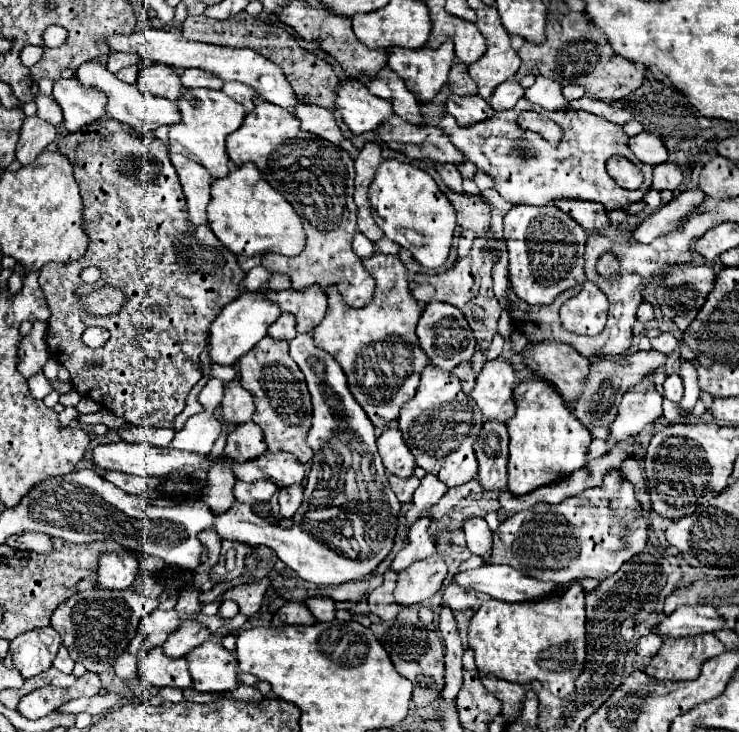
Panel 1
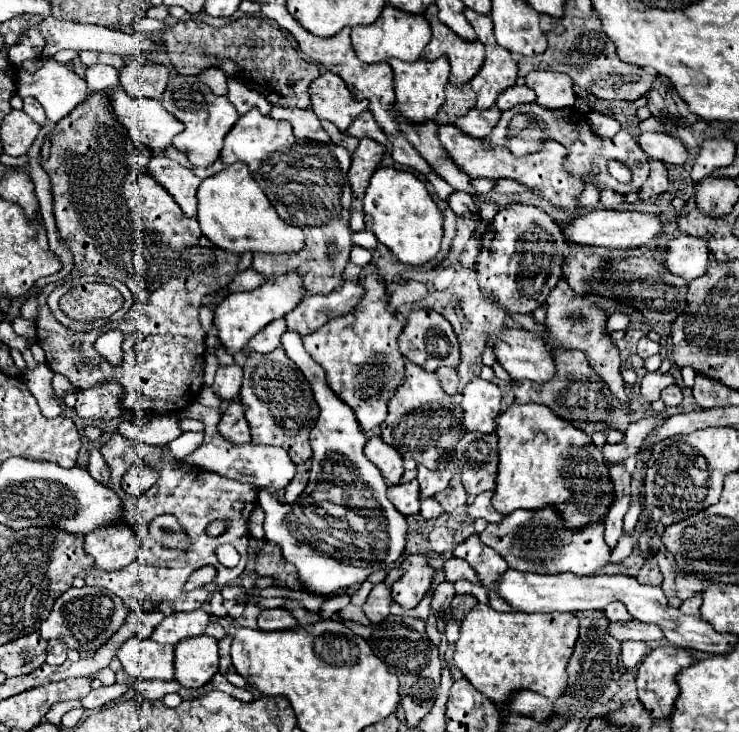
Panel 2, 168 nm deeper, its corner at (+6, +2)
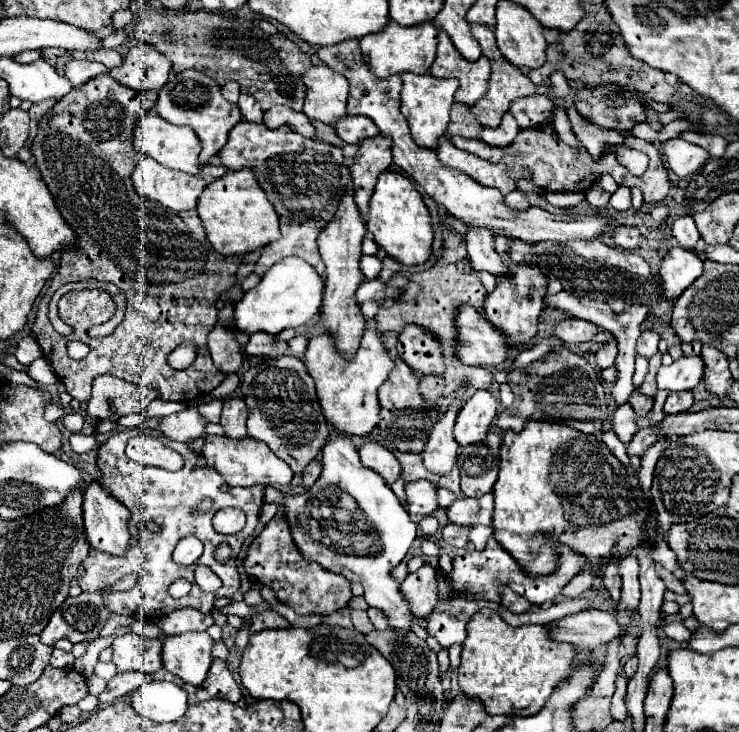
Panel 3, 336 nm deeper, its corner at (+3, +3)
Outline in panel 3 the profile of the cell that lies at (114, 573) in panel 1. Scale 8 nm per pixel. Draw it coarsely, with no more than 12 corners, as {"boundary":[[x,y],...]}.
{"boundary":[[97,482],[83,516],[91,548],[131,548],[131,512]]}

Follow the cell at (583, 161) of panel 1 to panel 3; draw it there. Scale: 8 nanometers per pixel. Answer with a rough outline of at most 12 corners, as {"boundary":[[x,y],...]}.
{"boundary":[[615,146],[619,164],[633,176],[643,176],[647,154],[629,146]]}

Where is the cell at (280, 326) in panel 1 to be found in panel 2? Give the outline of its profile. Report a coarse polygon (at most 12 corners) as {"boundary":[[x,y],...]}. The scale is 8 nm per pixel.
{"boundary":[[276,319],[248,341],[242,353],[270,353],[280,347],[286,331],[284,319]]}

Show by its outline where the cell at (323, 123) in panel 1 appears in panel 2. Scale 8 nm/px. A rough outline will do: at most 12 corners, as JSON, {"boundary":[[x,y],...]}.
{"boundary":[[272,107],[270,117],[288,121],[298,139],[328,143],[312,109]]}

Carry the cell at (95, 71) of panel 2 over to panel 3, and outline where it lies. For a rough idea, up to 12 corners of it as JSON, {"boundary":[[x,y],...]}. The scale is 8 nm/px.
{"boundary":[[71,60],[65,76],[73,86],[101,74],[109,68],[91,60]]}

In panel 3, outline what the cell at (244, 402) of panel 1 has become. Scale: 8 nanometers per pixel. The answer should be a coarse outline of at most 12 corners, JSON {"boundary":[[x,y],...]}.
{"boundary":[[217,322],[209,352],[227,376],[241,370],[243,354],[233,334]]}

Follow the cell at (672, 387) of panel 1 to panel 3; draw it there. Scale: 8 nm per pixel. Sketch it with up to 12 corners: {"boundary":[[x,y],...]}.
{"boundary":[[689,390],[667,396],[663,410],[667,414],[685,412],[693,404]]}

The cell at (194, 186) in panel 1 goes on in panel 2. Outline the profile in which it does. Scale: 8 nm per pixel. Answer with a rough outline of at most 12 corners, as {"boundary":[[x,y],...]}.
{"boundary":[[154,155],[146,173],[196,217],[202,179],[166,155]]}

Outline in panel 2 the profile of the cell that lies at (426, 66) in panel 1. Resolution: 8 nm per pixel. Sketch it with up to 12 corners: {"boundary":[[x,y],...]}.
{"boundary":[[446,57],[390,59],[396,109],[408,123],[434,121],[450,77]]}

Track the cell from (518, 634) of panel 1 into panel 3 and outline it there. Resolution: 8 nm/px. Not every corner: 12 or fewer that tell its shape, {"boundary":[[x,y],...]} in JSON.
{"boundary":[[467,622],[459,686],[491,716],[533,716],[575,646],[545,624]]}

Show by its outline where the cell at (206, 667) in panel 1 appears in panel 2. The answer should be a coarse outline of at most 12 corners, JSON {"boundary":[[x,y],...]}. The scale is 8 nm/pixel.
{"boundary":[[218,641],[176,643],[176,681],[198,689],[218,673]]}

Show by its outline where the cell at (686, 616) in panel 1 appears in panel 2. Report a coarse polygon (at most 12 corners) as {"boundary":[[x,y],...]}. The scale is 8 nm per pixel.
{"boundary":[[642,621],[608,623],[618,641],[662,641],[660,627]]}

